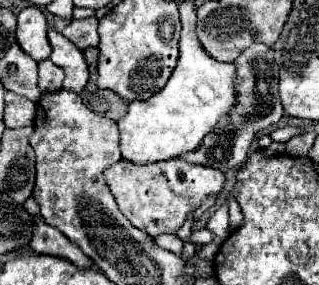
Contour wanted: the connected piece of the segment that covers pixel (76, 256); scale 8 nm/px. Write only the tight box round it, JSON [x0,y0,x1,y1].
[28,219,92,269]

